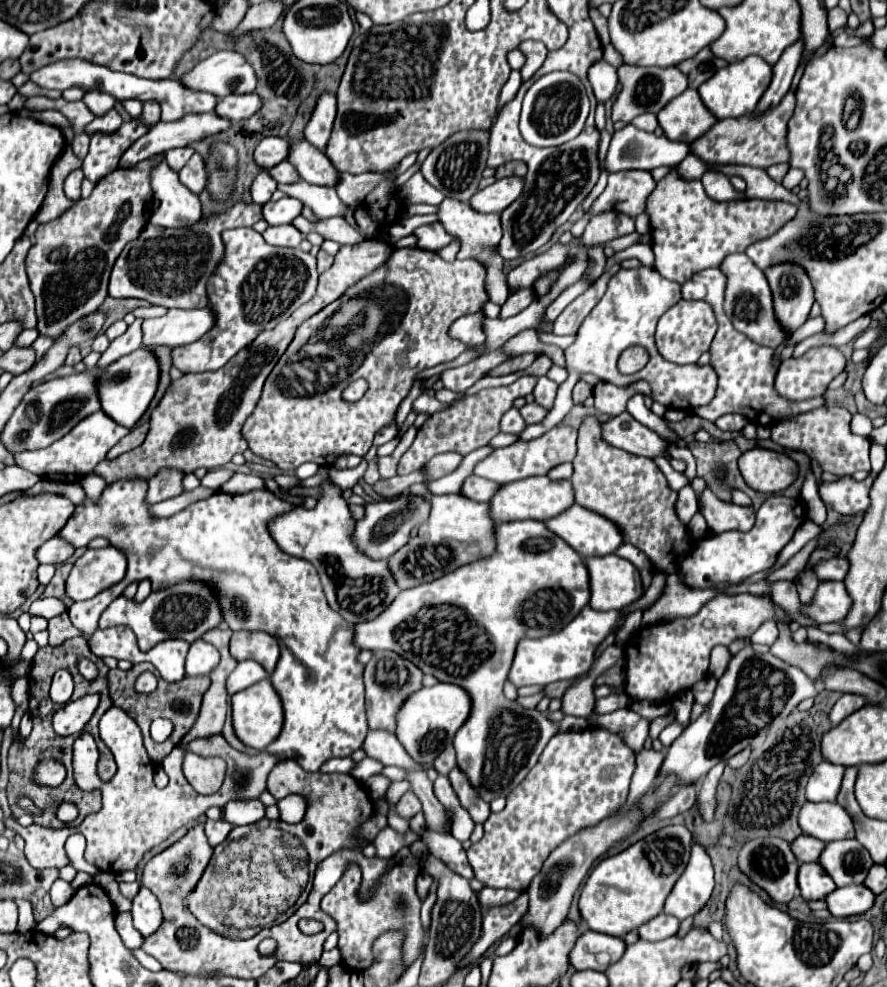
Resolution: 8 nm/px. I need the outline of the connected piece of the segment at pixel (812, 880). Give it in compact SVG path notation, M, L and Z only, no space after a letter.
M819 862L815 864L801 864L799 868L799 890L805 900L825 900L827 894L835 890L835 882Z

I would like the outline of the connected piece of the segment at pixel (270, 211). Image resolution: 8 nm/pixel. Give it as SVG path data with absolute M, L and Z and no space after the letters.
M285 196L279 202L267 202L267 204L263 204L263 218L271 226L291 224L297 216L301 216L301 210L303 210L303 202L301 200Z

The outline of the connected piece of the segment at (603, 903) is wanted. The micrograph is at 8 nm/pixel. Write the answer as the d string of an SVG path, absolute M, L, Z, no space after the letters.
M675 824L665 826L631 844L623 852L601 860L589 874L579 898L579 910L587 926L595 932L625 936L661 914L665 898L689 862L691 844L693 836L687 826Z

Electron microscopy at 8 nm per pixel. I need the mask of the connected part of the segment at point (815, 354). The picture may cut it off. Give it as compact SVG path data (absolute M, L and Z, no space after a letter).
M817 346L811 348L809 352L805 352L801 358L789 358L783 360L777 374L775 374L775 390L779 392L779 396L791 400L791 402L801 402L801 400L809 400L817 396L817 390L825 390L827 384L839 376L845 368L845 358L841 354L839 348L835 346Z

